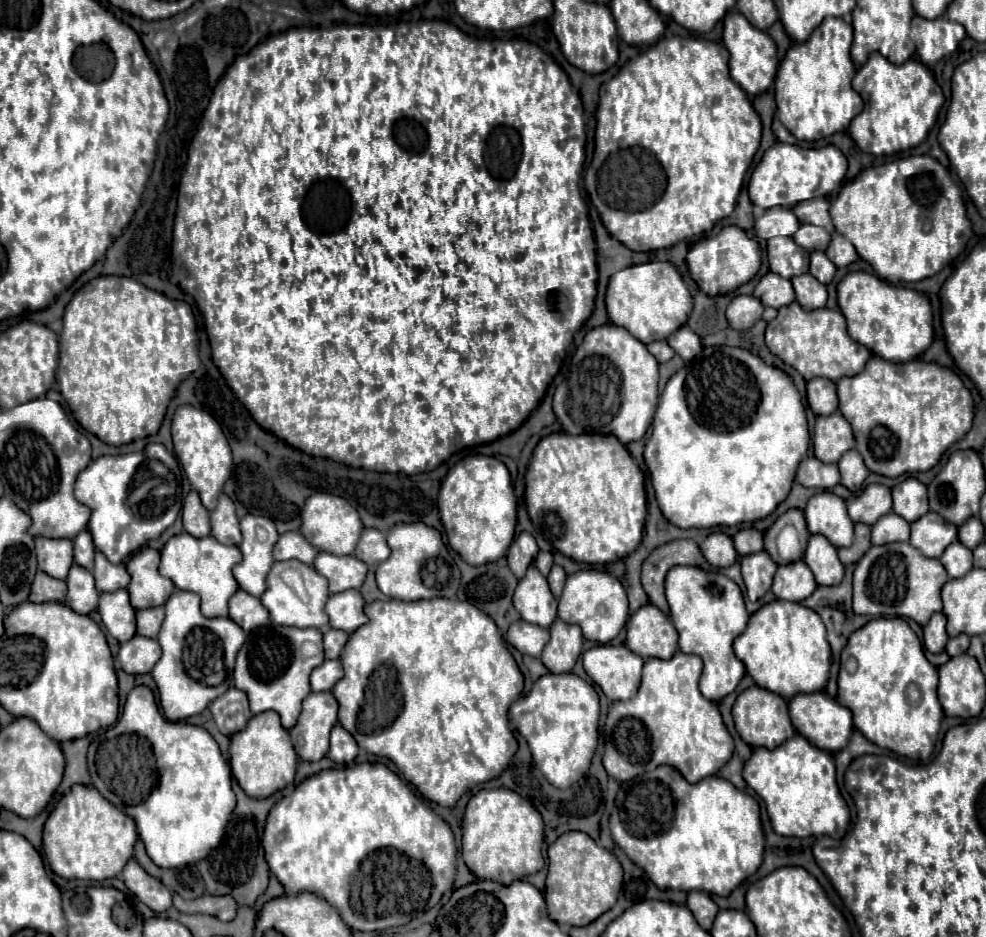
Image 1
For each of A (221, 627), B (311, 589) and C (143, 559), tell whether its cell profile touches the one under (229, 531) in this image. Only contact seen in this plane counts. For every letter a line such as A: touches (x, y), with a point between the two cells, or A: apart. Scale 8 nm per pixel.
A: apart
B: apart
C: apart

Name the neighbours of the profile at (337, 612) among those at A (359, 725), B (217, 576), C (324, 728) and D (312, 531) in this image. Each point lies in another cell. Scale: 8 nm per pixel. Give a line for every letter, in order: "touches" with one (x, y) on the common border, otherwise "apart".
A: touches (365, 622)
B: apart
C: apart
D: apart

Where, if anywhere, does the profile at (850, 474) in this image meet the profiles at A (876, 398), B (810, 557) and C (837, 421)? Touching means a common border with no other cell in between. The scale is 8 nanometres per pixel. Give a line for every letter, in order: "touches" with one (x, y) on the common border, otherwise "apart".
A: touches (862, 458)
B: apart
C: touches (844, 453)

